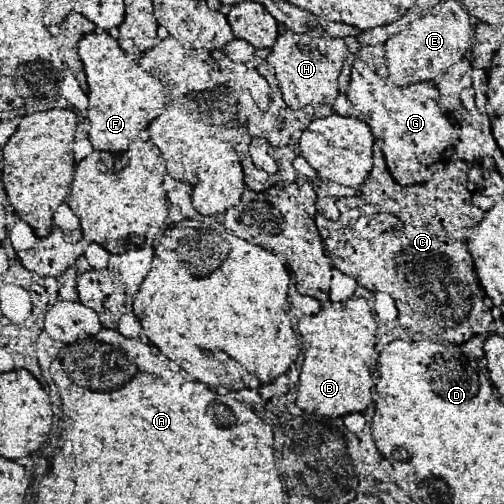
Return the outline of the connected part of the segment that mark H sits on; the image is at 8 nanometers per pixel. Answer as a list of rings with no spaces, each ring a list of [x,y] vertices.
[[[282,30],[276,44],[272,46],[272,52],[268,56],[268,64],[274,68],[282,98],[288,108],[302,108],[302,106],[332,106],[336,94],[338,94],[338,76],[342,72],[344,60],[348,52],[340,38],[326,38],[320,36],[316,40],[306,36],[296,36],[290,30]]]

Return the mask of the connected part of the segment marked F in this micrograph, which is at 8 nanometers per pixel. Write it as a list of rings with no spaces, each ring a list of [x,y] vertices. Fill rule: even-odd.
[[[102,30],[84,34],[78,40],[78,56],[84,62],[90,86],[88,138],[96,150],[126,152],[132,140],[138,138],[140,130],[146,130],[148,124],[164,112],[164,88],[160,80],[156,80],[152,74],[146,74],[140,68],[132,66],[126,60],[126,52],[118,46],[118,42]]]

